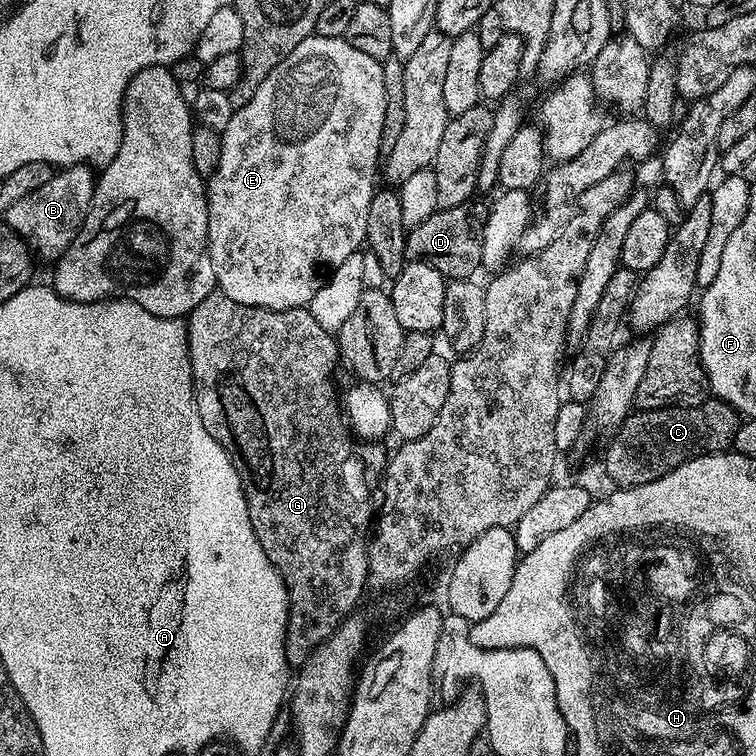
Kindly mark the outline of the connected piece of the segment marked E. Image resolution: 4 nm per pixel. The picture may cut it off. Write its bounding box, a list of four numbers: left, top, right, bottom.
[207,36,386,312]

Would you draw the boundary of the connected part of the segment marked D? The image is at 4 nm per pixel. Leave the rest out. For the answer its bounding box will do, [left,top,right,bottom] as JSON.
[405,198,489,280]

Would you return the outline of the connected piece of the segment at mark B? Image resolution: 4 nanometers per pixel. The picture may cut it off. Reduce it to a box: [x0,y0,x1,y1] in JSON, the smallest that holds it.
[3,164,97,262]

